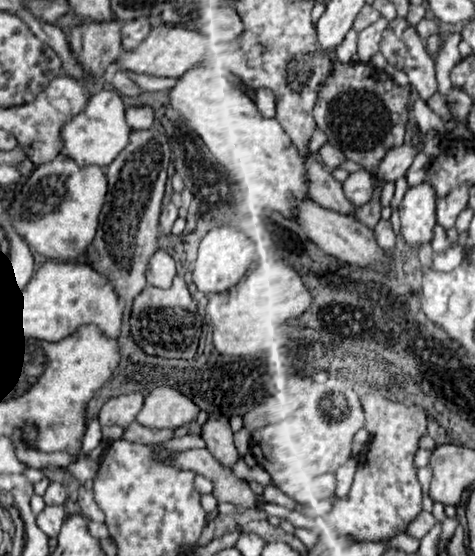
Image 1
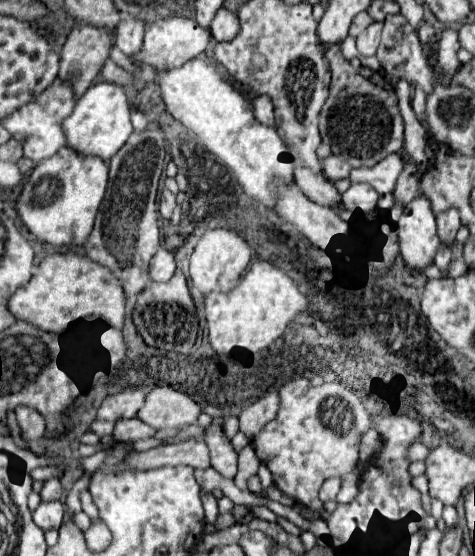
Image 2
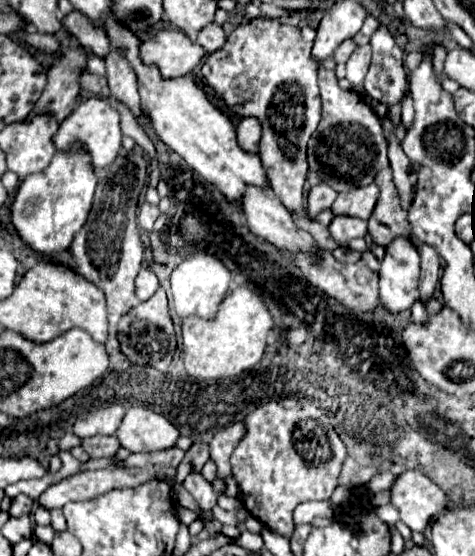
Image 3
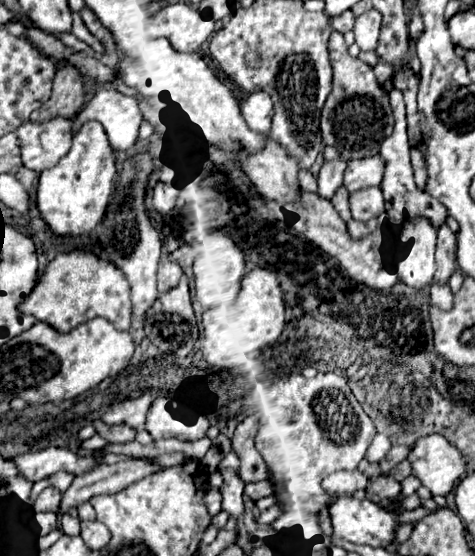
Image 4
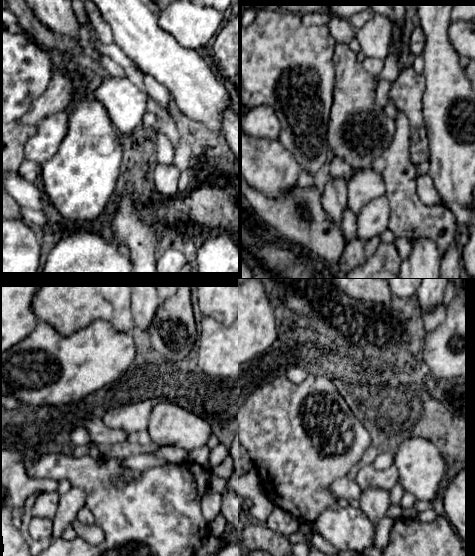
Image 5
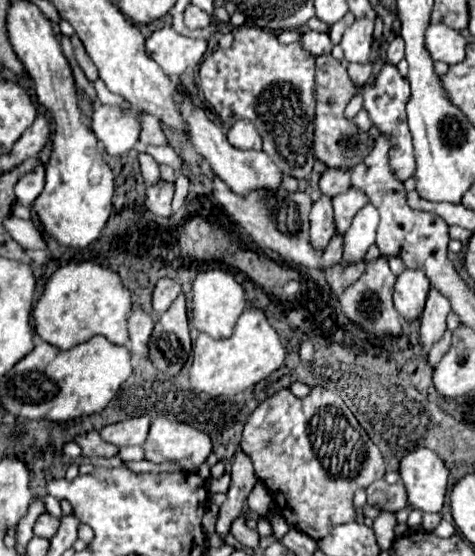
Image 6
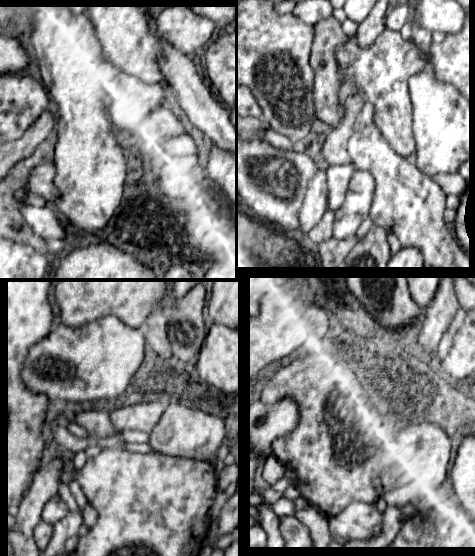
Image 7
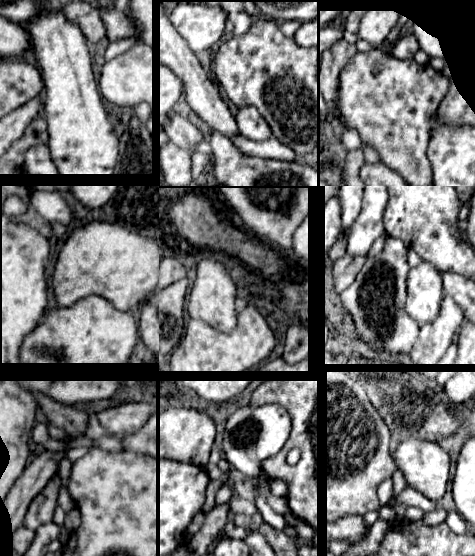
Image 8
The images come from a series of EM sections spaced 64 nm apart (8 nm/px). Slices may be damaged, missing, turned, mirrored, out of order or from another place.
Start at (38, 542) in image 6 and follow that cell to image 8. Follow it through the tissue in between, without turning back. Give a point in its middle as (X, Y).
(22, 540)

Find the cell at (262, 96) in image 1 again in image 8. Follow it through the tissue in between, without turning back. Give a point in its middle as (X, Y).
(252, 124)

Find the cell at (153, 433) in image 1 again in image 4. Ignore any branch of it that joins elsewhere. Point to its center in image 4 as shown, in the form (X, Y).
(123, 434)

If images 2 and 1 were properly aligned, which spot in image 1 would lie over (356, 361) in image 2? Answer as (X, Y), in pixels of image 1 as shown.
(355, 355)

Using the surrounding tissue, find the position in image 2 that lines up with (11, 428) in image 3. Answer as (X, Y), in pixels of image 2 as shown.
(36, 416)

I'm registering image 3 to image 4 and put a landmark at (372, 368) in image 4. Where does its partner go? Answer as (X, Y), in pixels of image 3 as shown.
(350, 399)

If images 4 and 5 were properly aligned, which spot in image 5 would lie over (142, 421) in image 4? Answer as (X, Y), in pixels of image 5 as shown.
(142, 425)

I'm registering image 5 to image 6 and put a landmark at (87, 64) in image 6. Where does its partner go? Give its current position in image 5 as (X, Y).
(102, 32)

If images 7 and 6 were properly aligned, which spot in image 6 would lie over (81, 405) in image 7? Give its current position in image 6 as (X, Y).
(69, 423)

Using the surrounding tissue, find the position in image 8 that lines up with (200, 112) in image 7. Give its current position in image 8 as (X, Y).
(208, 112)

